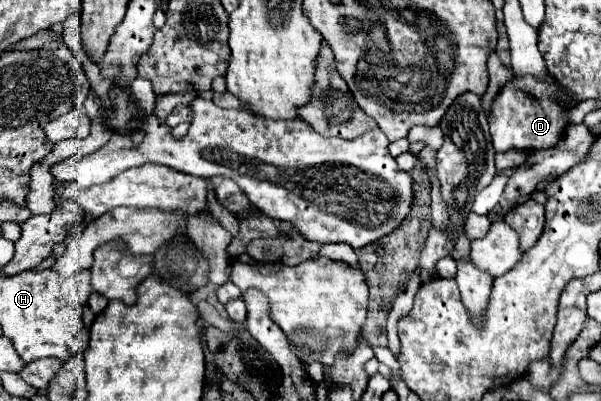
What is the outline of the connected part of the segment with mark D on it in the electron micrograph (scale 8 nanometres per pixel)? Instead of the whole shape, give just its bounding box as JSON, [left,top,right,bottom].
[490,78,566,152]

